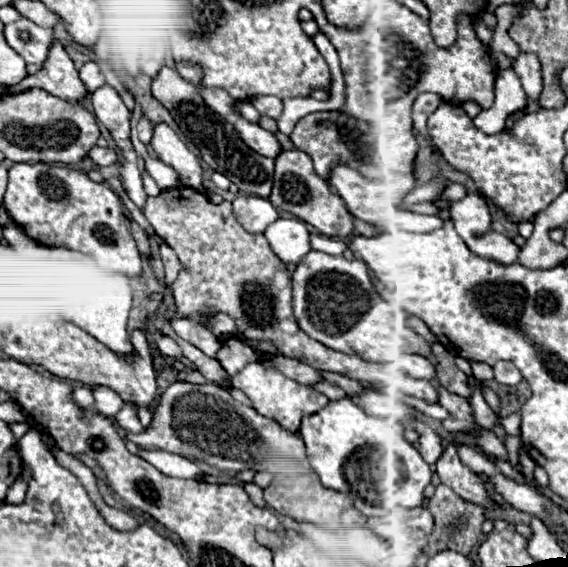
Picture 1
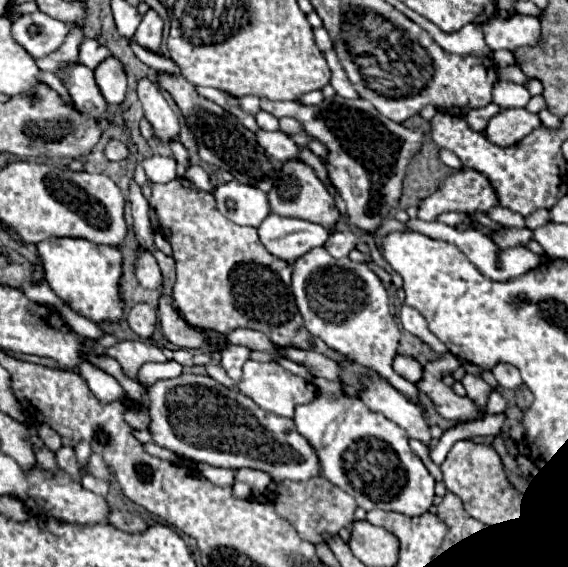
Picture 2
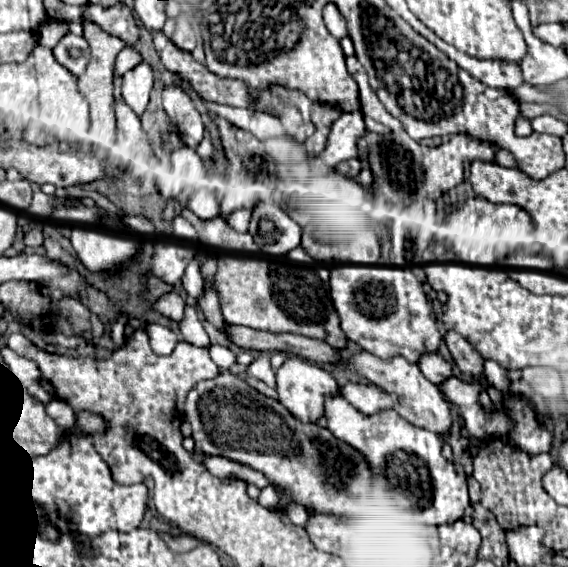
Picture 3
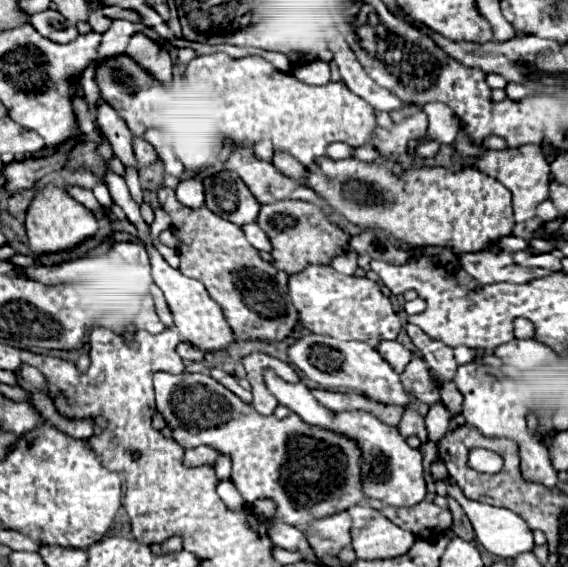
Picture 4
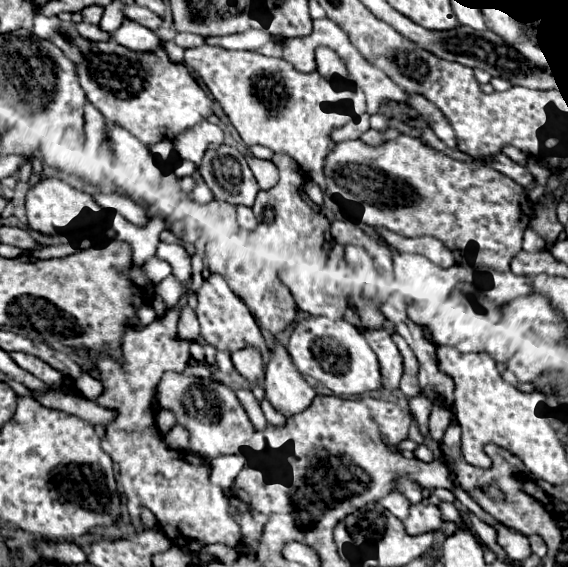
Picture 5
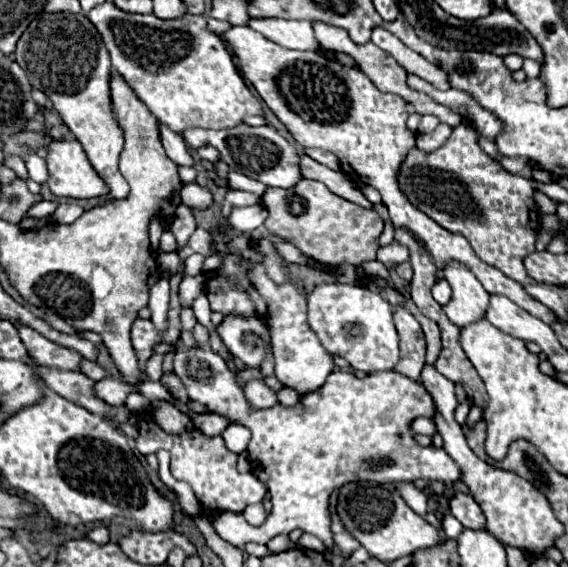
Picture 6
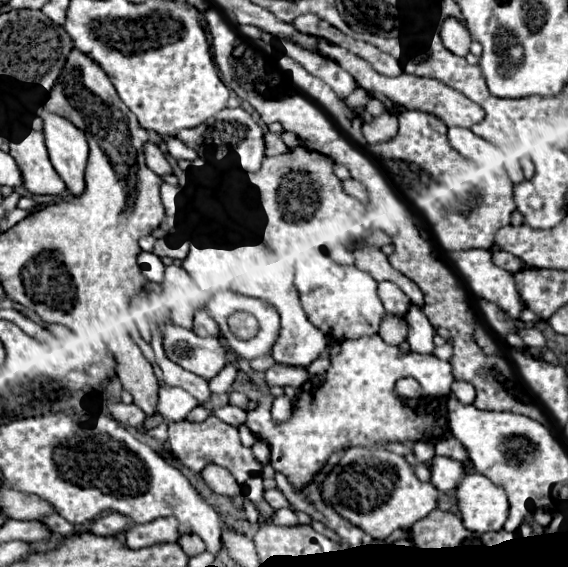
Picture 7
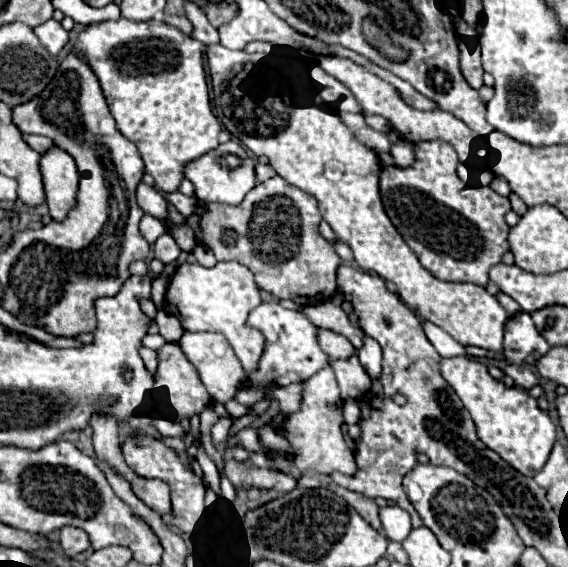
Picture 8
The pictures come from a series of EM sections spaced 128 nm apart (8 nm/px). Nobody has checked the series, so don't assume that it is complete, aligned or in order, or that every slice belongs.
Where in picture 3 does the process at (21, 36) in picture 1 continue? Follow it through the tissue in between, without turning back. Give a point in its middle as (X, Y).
(74, 52)

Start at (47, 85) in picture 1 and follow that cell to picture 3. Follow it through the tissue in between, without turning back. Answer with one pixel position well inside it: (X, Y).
(130, 139)

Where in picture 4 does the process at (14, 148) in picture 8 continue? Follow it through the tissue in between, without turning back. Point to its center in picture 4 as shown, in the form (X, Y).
(56, 222)

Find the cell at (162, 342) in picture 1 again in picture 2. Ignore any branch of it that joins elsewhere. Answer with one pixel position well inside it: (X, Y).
(175, 331)

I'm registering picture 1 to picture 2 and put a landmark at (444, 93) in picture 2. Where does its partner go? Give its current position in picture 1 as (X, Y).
(443, 86)

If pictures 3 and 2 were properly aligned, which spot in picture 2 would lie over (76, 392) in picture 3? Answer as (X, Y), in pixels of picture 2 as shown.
(42, 391)

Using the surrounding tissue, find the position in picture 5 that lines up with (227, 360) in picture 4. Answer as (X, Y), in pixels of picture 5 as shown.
(240, 364)

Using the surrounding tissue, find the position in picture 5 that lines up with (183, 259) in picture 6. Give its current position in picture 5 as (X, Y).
(184, 283)

